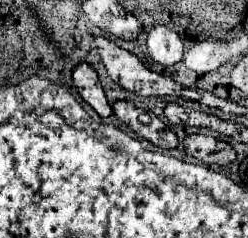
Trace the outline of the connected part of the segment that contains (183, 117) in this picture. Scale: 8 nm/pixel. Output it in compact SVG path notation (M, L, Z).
M169 103L169 105L165 107L165 117L167 117L173 125L183 125L183 127L189 125L189 109L183 109L181 105L175 105L175 103Z

